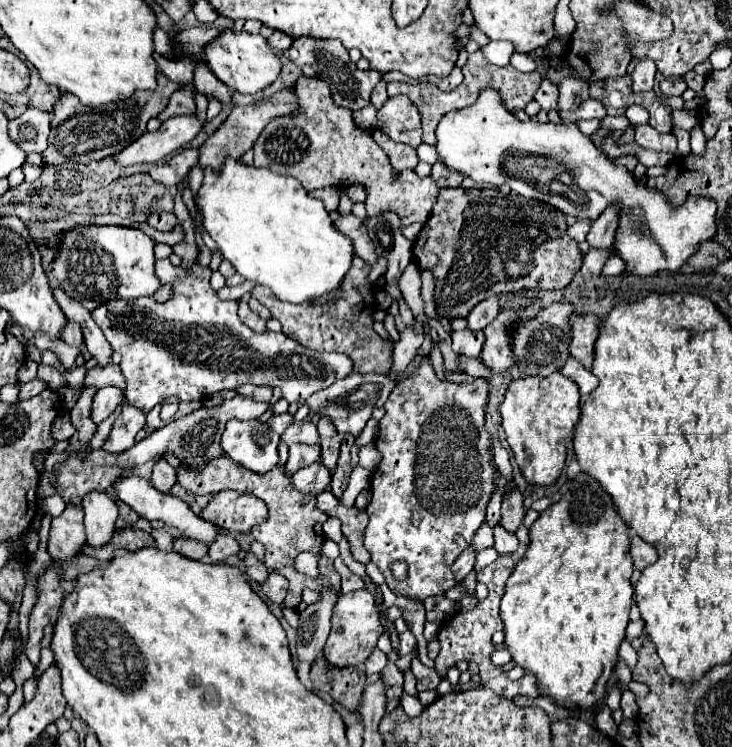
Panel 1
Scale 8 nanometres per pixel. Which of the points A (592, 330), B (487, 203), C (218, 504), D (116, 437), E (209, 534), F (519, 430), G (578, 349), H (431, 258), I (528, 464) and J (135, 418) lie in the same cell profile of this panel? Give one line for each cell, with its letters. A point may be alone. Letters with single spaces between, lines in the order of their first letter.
A G
B H
C
D J
E
F I

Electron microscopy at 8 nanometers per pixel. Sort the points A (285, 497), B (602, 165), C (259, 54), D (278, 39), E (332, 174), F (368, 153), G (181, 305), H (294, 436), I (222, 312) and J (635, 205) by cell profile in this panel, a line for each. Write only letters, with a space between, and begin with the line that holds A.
A
B J
C
D
E F
G I
H

